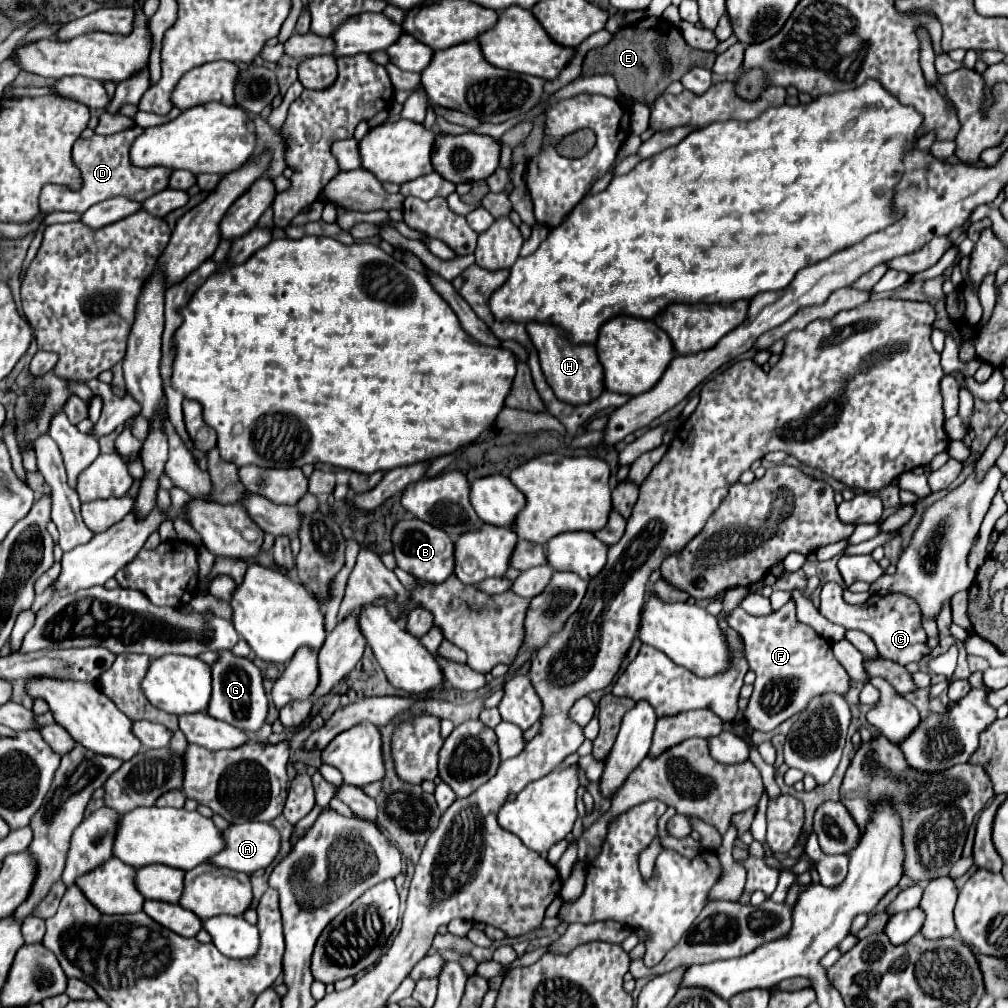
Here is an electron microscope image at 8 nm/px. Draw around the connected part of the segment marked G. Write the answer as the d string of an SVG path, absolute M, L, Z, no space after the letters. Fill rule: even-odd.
M231 650L217 652L217 660L211 664L213 672L213 694L207 712L223 722L229 722L231 726L255 732L261 728L267 716L267 694L263 690L263 674L249 658L235 656Z

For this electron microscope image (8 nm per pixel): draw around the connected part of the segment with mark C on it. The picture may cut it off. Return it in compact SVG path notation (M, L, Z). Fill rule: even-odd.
M827 582L821 588L819 612L833 624L839 624L847 630L865 632L877 644L879 654L897 664L917 662L929 654L927 634L921 626L921 608L911 596L905 596L899 592L887 594L887 596L871 594L865 604L853 606L843 600L843 588L837 582Z

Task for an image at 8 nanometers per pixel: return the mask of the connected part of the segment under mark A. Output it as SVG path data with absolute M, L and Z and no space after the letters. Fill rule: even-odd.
M245 822L231 824L223 830L225 848L209 858L209 864L239 872L255 872L267 868L279 852L279 832L271 824Z

